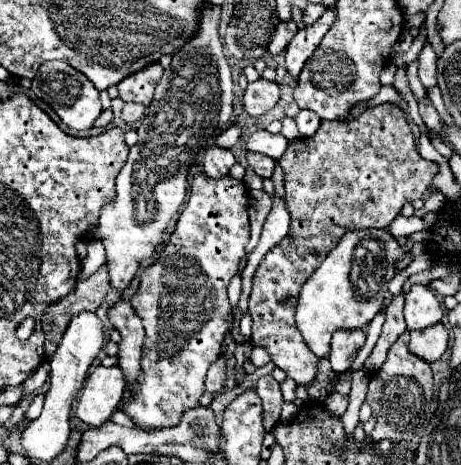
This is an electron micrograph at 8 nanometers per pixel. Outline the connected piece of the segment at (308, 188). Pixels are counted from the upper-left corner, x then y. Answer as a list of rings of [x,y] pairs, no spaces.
[[[393,103],[369,107],[355,121],[349,123],[323,121],[313,137],[303,137],[289,143],[279,163],[285,171],[283,199],[291,213],[291,225],[289,235],[279,241],[279,245],[269,249],[253,277],[253,289],[249,295],[249,313],[253,317],[253,345],[265,347],[273,363],[283,369],[291,379],[295,379],[297,383],[309,383],[315,379],[319,359],[315,359],[315,353],[311,353],[295,325],[295,307],[303,283],[321,265],[323,257],[335,247],[335,241],[347,229],[389,227],[391,221],[399,215],[405,201],[415,201],[423,197],[439,167],[437,163],[425,161],[419,155],[409,117],[399,105]]]

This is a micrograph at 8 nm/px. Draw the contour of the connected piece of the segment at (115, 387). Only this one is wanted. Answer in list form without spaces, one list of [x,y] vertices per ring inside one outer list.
[[[97,365],[95,371],[87,377],[85,387],[81,391],[81,399],[75,409],[77,417],[91,427],[101,427],[115,411],[115,405],[119,405],[123,391],[125,377],[119,365]]]

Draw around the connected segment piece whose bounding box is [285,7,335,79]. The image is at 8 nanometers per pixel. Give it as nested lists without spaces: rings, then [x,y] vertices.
[[[327,7],[327,11],[323,13],[323,17],[315,23],[315,25],[309,25],[307,29],[299,31],[287,51],[285,51],[285,67],[287,67],[287,73],[293,75],[293,79],[299,77],[305,61],[313,55],[313,51],[319,47],[323,35],[327,33],[327,27],[335,21],[335,11],[333,7]]]

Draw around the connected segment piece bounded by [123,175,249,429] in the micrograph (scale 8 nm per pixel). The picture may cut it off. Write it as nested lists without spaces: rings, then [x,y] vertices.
[[[199,175],[193,179],[189,199],[169,243],[161,249],[159,259],[145,267],[137,293],[133,295],[133,309],[141,317],[145,327],[145,349],[143,349],[143,377],[135,385],[135,395],[123,409],[141,429],[171,427],[179,423],[183,411],[197,407],[203,395],[203,383],[207,369],[221,357],[221,343],[229,331],[231,305],[227,299],[227,285],[239,271],[239,261],[245,257],[245,245],[249,241],[249,195],[247,187],[235,179],[221,177],[211,179]]]

